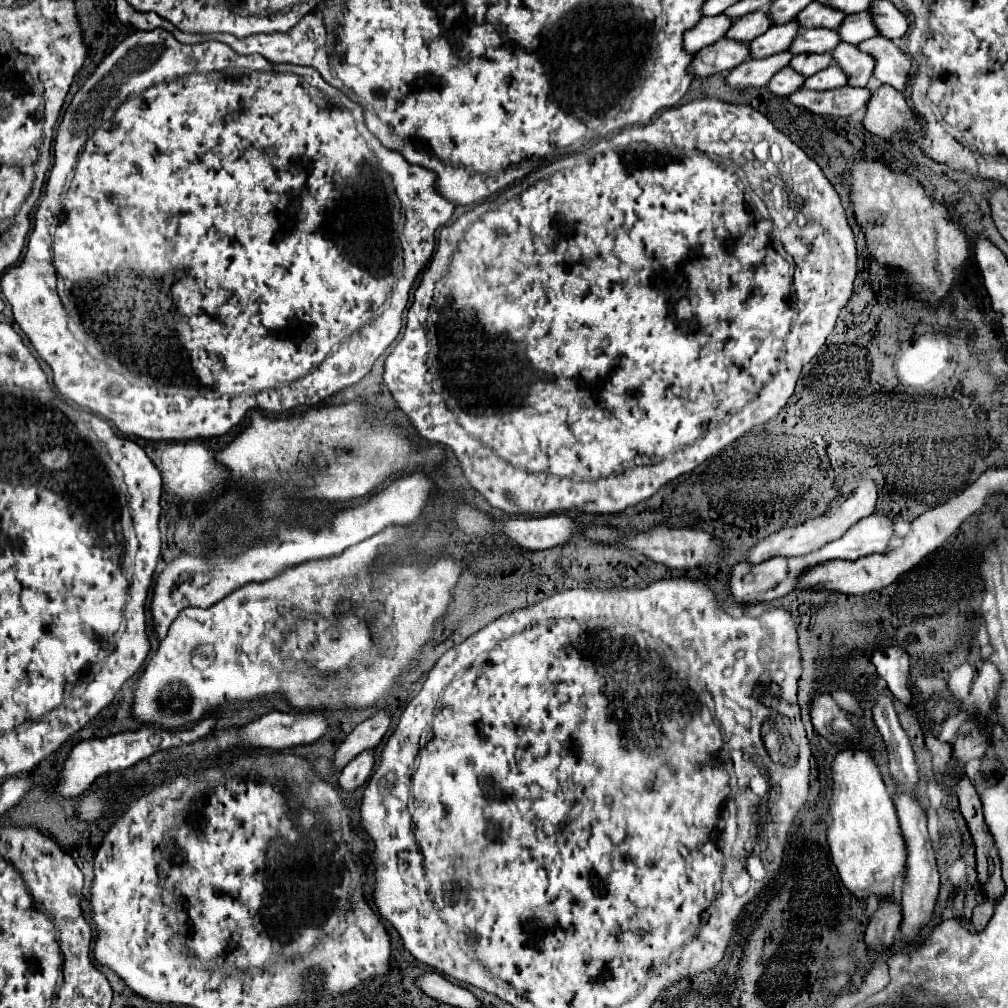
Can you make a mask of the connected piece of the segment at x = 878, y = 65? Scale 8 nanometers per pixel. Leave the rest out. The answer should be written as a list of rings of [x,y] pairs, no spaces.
[[[873,36],[857,46],[861,52],[867,52],[875,60],[873,76],[881,84],[889,84],[897,90],[905,88],[907,74],[911,68],[911,60],[887,38]]]

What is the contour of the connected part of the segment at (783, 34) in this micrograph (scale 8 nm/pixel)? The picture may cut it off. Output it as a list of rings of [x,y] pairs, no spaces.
[[[787,22],[781,26],[771,26],[763,36],[757,36],[749,42],[749,56],[751,58],[767,58],[777,52],[785,52],[791,46],[791,40],[797,36],[799,24]]]

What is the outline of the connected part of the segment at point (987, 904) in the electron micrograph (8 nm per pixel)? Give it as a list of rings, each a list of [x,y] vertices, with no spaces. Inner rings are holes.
[[[985,900],[985,902],[981,902],[981,904],[977,904],[977,906],[973,908],[973,918],[971,918],[971,922],[973,922],[973,926],[975,926],[977,932],[981,932],[981,930],[989,924],[989,920],[991,920],[991,916],[993,916],[993,910],[995,910],[993,906],[995,906],[993,900]]]

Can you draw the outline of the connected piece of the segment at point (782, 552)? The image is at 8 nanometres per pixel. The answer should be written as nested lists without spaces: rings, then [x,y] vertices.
[[[853,478],[849,480],[843,490],[841,490],[843,496],[837,496],[827,512],[819,518],[811,518],[807,520],[805,524],[801,526],[787,526],[775,534],[771,534],[769,538],[765,538],[763,542],[759,542],[749,554],[747,554],[747,562],[763,562],[767,558],[773,558],[773,556],[803,556],[803,554],[809,554],[809,552],[815,552],[819,548],[823,548],[825,544],[841,538],[851,526],[855,526],[861,518],[867,518],[875,512],[875,502],[877,502],[877,490],[875,490],[875,484],[873,480],[869,478]]]

